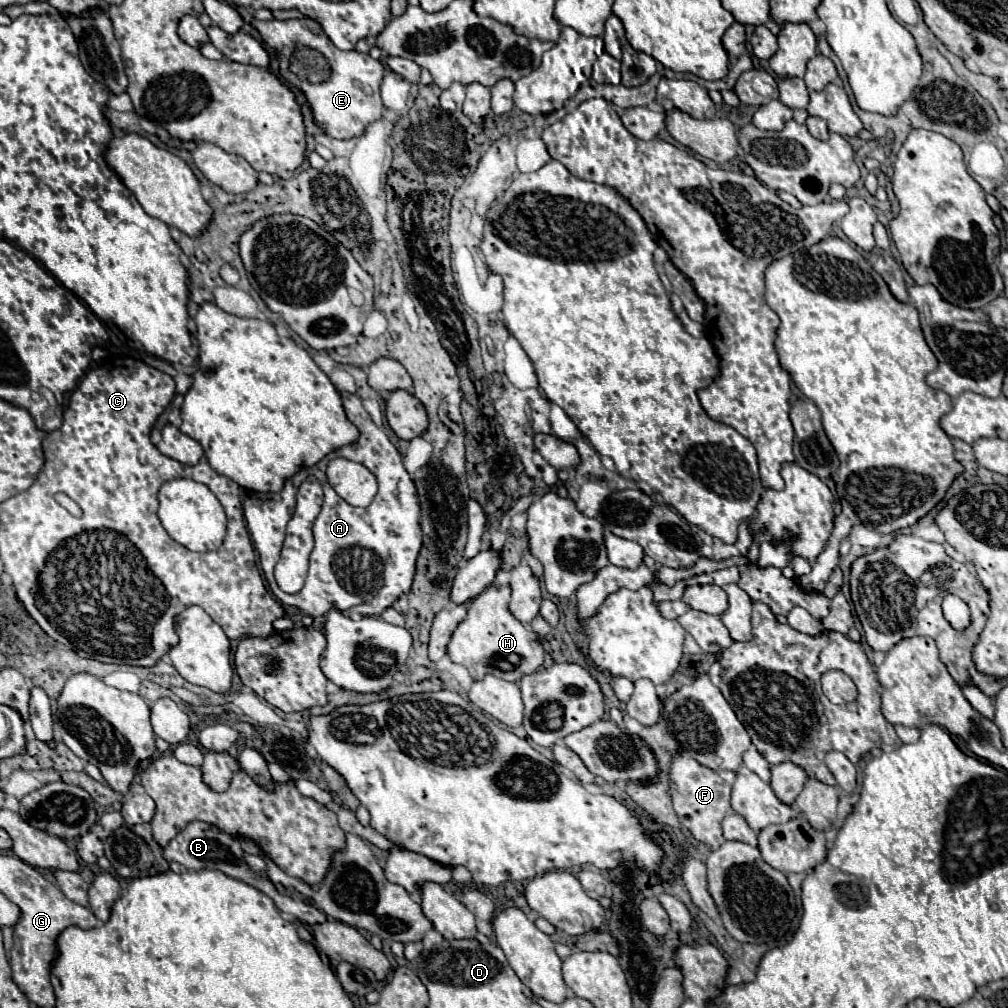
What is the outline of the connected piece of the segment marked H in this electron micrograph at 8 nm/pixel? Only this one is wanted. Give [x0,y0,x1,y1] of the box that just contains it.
[447,586,543,682]

